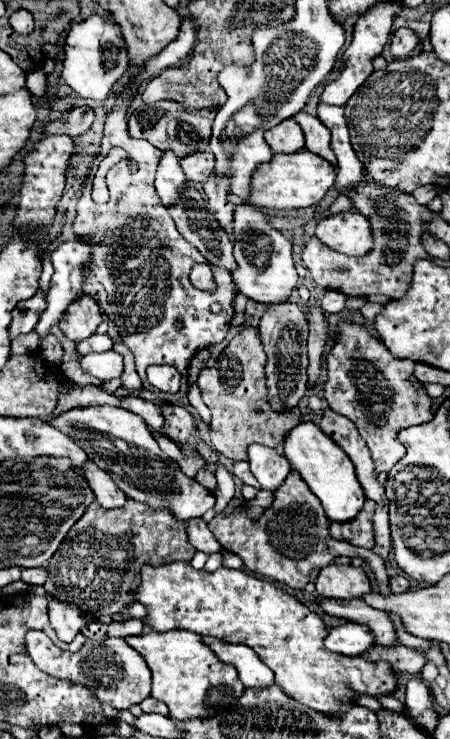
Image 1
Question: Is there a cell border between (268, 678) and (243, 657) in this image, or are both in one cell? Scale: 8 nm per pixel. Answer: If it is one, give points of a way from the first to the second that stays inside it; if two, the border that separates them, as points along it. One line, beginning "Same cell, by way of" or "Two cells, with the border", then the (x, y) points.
Same cell, by way of (256, 668)

